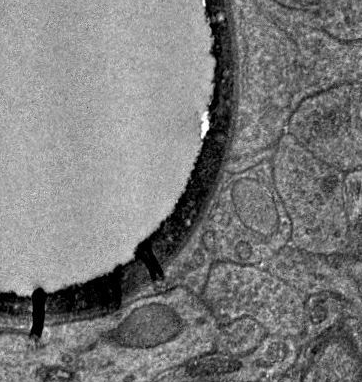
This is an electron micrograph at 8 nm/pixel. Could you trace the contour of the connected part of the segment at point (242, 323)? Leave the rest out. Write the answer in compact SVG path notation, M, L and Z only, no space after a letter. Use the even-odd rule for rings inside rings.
M243 317L221 326L216 352L242 356L252 352L266 336L265 329L254 319Z

